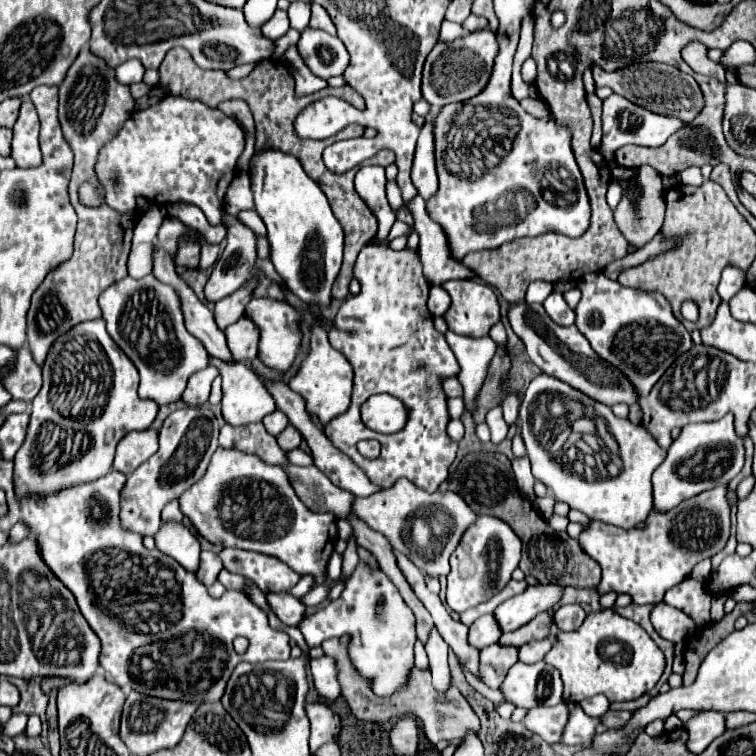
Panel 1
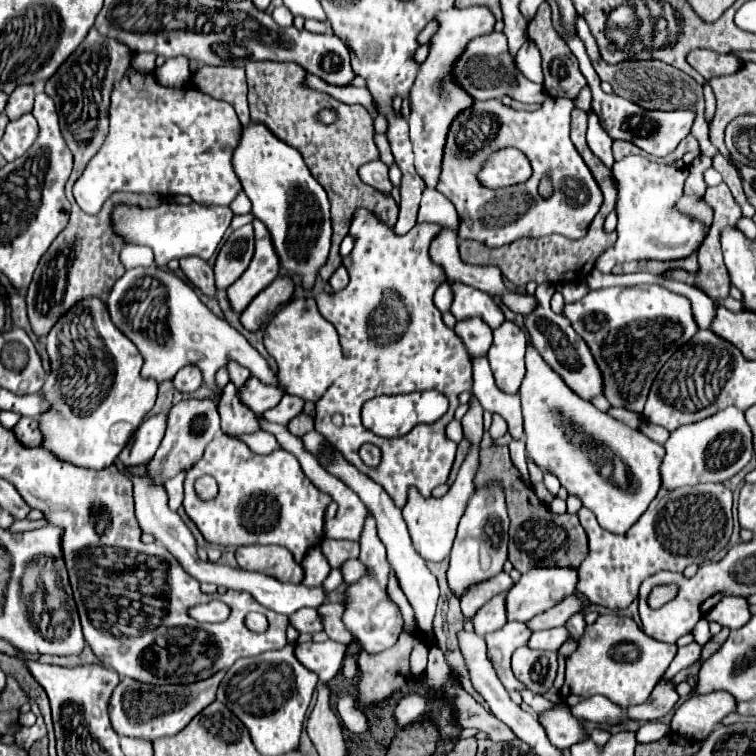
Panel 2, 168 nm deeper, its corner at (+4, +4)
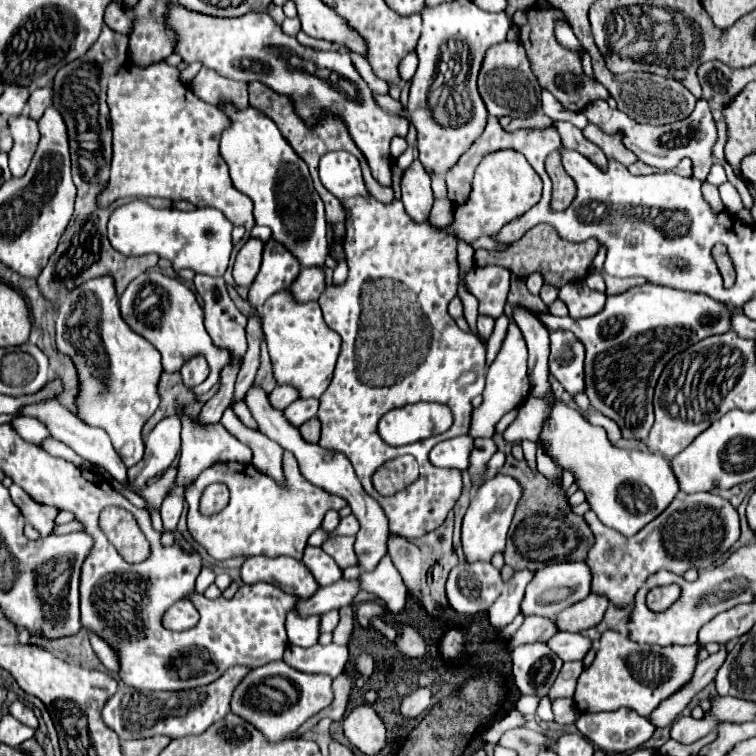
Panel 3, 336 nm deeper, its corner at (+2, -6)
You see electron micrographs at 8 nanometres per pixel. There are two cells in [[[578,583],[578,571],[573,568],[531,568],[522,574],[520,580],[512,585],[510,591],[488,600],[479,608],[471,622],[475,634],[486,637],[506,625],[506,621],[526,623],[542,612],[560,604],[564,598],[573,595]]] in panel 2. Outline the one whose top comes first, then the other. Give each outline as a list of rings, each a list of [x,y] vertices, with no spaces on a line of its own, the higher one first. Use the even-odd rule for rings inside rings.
[[[531,568],[505,593],[507,621],[526,623],[542,612],[573,595],[578,583],[578,571],[573,568]]]
[[[505,593],[488,600],[471,619],[472,624],[474,624],[473,632],[482,637],[486,637],[490,632],[497,632],[506,625],[506,621]]]

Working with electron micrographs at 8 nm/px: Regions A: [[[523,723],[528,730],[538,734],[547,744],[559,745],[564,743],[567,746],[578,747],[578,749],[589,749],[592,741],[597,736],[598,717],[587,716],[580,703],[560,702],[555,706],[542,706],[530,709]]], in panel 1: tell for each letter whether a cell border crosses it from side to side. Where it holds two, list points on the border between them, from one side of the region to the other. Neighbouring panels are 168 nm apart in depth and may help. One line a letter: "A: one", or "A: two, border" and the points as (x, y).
A: two, border (567, 703), (569, 714), (561, 735), (562, 742)

